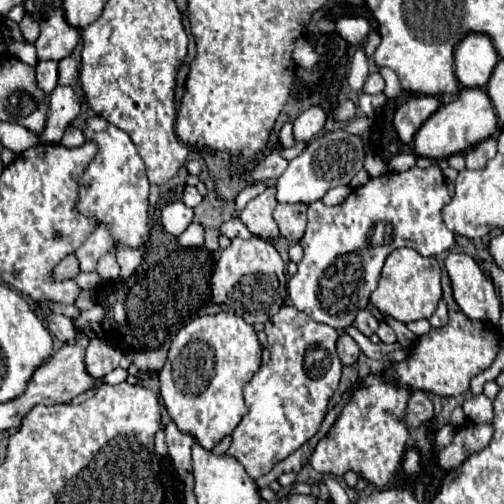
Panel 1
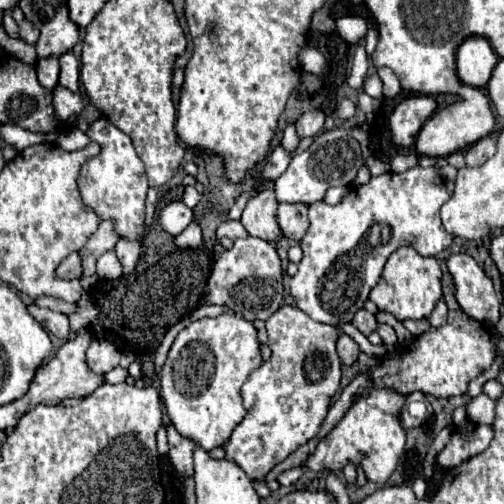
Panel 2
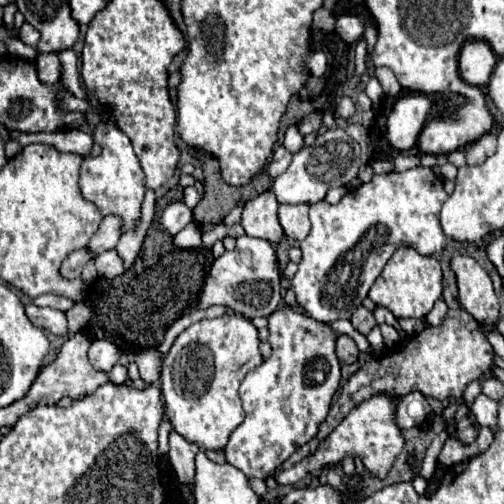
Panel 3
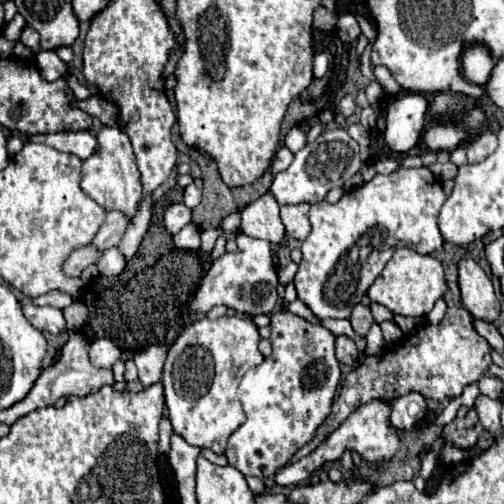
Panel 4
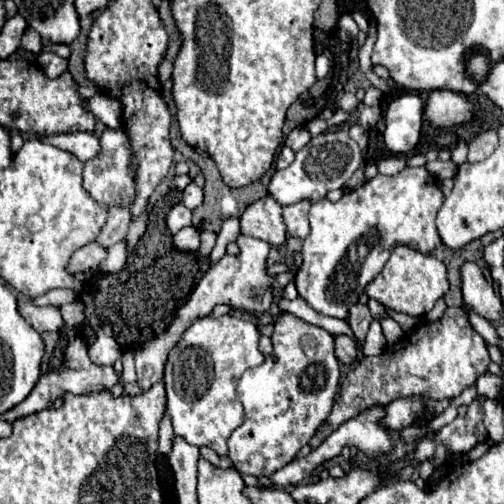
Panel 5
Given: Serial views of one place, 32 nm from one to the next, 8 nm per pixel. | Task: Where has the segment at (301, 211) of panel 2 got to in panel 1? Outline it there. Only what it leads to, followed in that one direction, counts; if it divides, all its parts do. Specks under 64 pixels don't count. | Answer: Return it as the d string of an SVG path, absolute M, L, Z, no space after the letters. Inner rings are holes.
M278 204L274 220L280 226L280 236L298 242L306 230L306 204Z

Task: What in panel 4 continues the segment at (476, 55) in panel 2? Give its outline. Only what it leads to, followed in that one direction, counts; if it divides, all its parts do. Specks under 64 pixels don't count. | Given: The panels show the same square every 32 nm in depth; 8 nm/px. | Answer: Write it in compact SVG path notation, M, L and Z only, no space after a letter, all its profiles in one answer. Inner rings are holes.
M480 44L468 46L464 50L462 72L474 84L484 85L488 81L494 64L495 62L492 60L490 52Z

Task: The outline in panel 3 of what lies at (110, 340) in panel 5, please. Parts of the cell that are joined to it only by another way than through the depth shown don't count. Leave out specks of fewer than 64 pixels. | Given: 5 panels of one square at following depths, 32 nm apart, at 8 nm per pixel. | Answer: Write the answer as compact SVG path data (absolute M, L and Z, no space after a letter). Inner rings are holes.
M94 340L88 350L88 358L96 370L110 372L120 358L120 350L110 340Z

